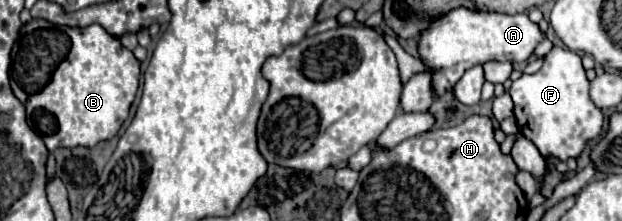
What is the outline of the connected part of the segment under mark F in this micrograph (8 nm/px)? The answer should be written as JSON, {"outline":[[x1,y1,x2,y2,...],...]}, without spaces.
{"outline":[[554,47,546,57,540,71,528,75,522,73,520,79,512,81,510,97,514,101,514,117,520,133,530,139,546,161,546,175,554,171,550,157,560,161,578,159,588,141,594,141,604,135,606,117,602,109,592,105,590,99,590,81,586,69,582,67,580,55,570,49]]}

